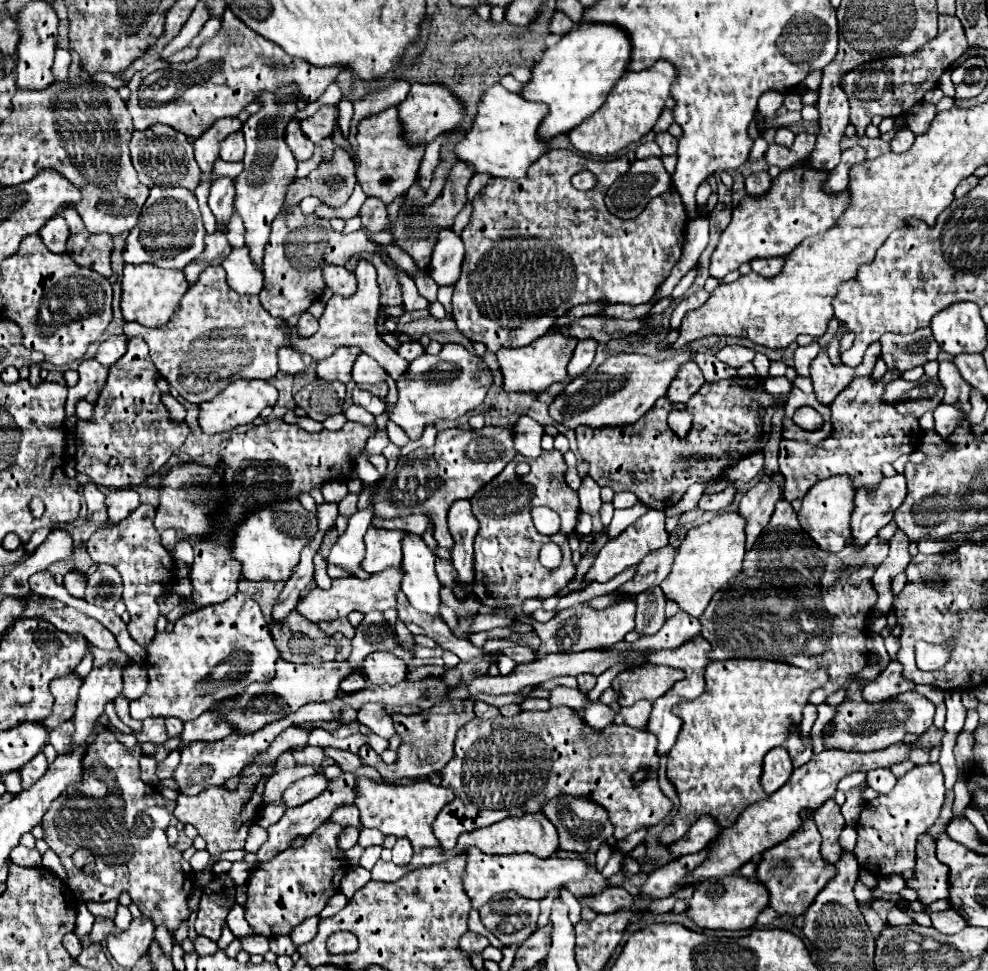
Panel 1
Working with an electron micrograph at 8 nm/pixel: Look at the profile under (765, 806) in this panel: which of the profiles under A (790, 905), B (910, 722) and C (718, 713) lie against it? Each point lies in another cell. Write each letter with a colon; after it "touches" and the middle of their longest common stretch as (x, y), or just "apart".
A: touches (790, 834)
B: touches (863, 751)
C: touches (742, 812)

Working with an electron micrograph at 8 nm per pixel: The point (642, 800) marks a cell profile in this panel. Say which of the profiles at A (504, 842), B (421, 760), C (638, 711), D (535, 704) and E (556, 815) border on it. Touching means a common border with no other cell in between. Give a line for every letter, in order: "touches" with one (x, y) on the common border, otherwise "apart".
A: touches (492, 824)
B: touches (454, 742)
C: touches (629, 726)
D: touches (536, 710)
E: touches (589, 800)

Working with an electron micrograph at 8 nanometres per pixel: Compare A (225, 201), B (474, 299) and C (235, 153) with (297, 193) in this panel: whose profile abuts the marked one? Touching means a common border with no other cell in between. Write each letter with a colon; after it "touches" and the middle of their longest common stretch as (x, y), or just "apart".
A: apart
B: apart
C: apart

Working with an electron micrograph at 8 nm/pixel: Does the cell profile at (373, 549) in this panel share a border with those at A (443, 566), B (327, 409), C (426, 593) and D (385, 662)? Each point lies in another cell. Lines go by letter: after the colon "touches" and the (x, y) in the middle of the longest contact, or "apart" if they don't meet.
A: apart
B: apart
C: touches (401, 550)
D: apart

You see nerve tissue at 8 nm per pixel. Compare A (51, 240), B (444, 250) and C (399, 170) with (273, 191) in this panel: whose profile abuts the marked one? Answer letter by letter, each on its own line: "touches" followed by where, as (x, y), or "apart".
A: apart
B: apart
C: apart

